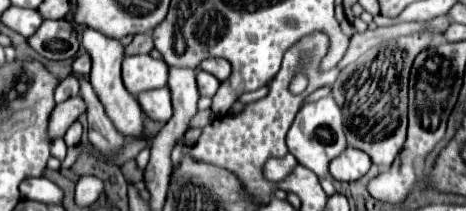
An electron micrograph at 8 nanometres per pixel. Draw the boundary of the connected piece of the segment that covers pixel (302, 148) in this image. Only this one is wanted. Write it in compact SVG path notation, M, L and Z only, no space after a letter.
M330 95L302 107L298 111L298 115L296 115L296 119L294 119L294 123L286 135L286 145L288 145L288 151L296 157L296 161L300 165L308 167L318 177L330 177L328 163L348 147L344 131L342 131L340 107L334 103L334 99Z

